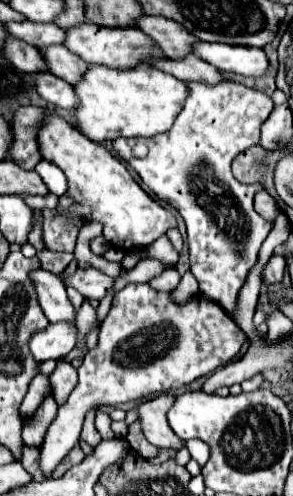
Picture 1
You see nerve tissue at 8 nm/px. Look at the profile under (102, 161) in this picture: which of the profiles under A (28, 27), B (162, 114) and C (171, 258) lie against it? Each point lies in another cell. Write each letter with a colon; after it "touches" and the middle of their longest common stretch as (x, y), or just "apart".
A: apart
B: touches (86, 135)
C: touches (153, 241)

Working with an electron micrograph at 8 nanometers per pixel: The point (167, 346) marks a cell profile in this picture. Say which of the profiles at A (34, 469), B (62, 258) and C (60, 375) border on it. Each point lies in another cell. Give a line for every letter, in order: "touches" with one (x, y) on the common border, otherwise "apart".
A: touches (39, 463)
B: apart
C: touches (73, 388)

